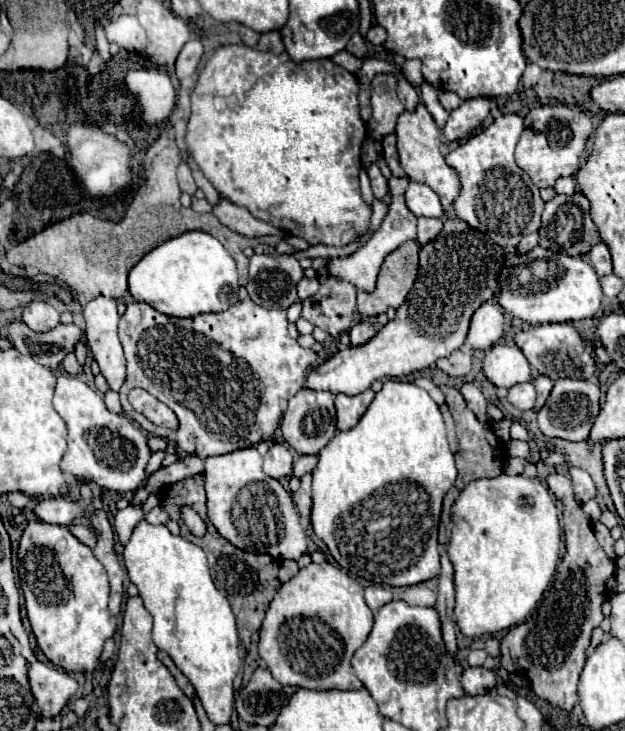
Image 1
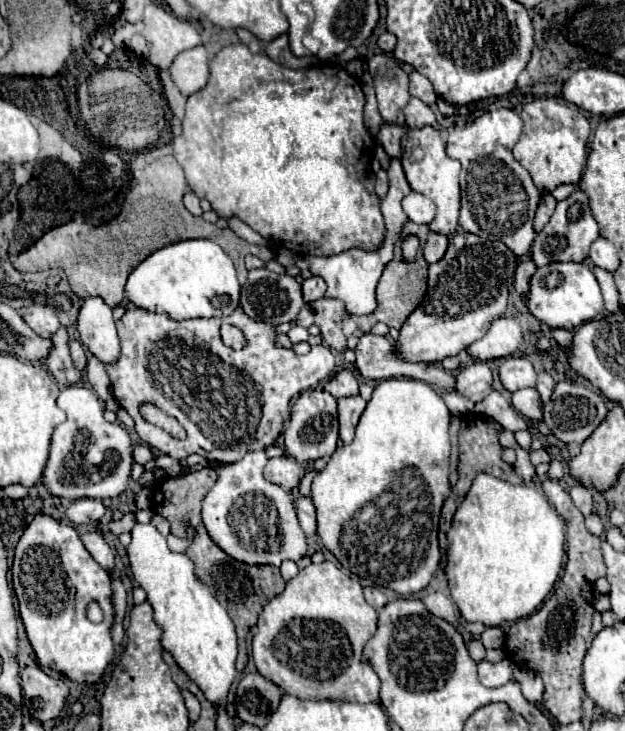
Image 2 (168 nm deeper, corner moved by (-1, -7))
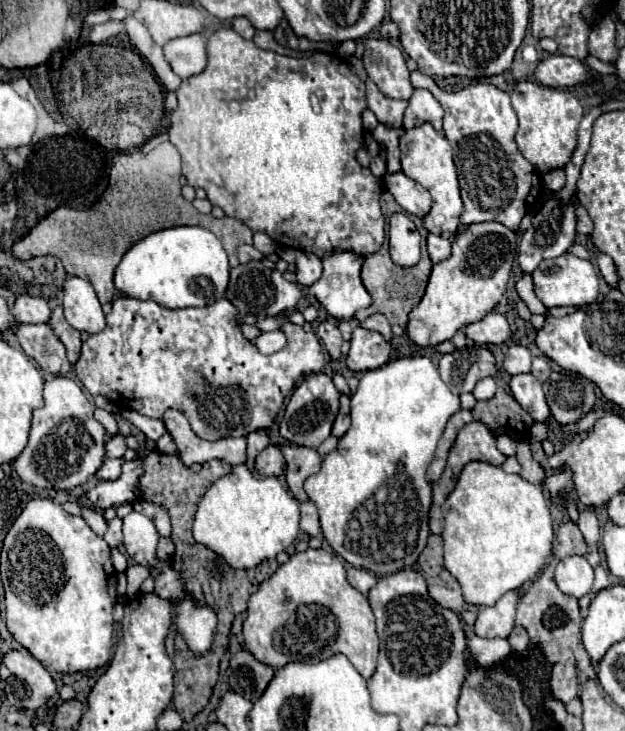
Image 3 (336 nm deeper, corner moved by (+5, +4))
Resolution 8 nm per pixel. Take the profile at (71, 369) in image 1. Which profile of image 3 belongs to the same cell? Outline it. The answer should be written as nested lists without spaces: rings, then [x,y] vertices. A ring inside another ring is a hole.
[[[18,323],[12,329],[14,339],[32,357],[42,371],[52,375],[66,375],[70,371],[70,363],[66,359],[66,349],[54,335],[48,323],[42,325],[24,325]]]

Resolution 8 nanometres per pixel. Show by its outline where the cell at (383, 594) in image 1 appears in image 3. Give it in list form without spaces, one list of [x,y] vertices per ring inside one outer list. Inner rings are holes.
[[[346,567],[346,579],[348,579],[348,583],[354,587],[354,589],[358,589],[362,595],[366,595],[374,585],[376,585],[376,575],[374,573],[370,573],[370,571],[366,571],[366,569],[358,569],[358,567]]]

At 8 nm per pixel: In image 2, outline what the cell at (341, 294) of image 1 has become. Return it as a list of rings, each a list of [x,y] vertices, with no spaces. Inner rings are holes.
[[[322,298],[322,300],[310,302],[302,308],[296,316],[296,324],[304,326],[304,328],[310,328],[312,324],[320,326],[322,340],[334,350],[344,350],[346,348],[346,336],[342,332],[344,314],[346,314],[346,310],[340,300]]]

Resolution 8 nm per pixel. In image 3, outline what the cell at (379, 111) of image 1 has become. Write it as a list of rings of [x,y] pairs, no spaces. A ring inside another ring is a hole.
[[[368,38],[364,45],[362,61],[368,77],[378,85],[378,89],[392,99],[412,97],[414,87],[402,51],[384,38]]]

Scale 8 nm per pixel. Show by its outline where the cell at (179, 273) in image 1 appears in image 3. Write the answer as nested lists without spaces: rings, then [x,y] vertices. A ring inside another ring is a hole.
[[[170,227],[134,243],[114,273],[114,287],[134,299],[152,299],[168,309],[206,307],[224,297],[228,287],[228,255],[220,239],[202,227]]]

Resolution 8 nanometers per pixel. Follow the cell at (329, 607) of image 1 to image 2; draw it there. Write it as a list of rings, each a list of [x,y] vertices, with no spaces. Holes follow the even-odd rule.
[[[332,562],[310,564],[292,578],[284,592],[272,598],[256,624],[252,640],[252,656],[258,672],[278,684],[284,694],[300,700],[346,700],[368,704],[378,700],[380,680],[368,664],[362,664],[362,648],[376,632],[376,610],[364,600],[360,578],[342,572]]]

